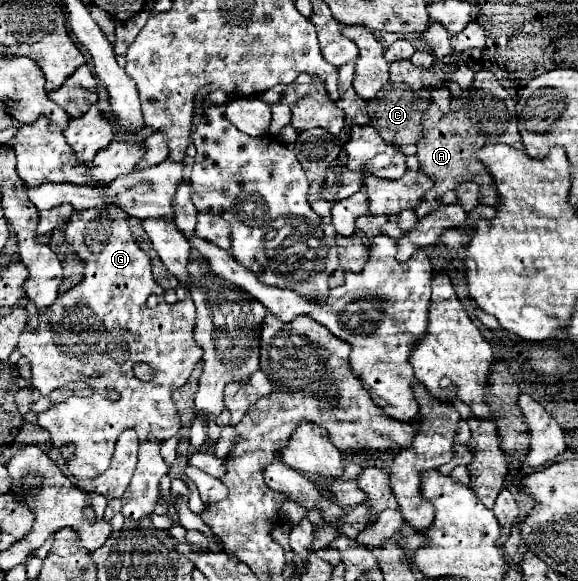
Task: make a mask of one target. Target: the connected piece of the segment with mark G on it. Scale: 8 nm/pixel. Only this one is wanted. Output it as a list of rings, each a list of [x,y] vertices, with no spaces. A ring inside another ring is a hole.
[[[106,205],[76,211],[70,217],[64,237],[84,263],[84,285],[88,289],[72,287],[68,293],[58,295],[44,313],[32,309],[28,325],[20,335],[18,351],[30,363],[32,385],[44,395],[78,381],[88,383],[90,391],[86,397],[72,395],[68,401],[46,411],[46,415],[38,415],[38,425],[50,431],[54,447],[66,443],[76,447],[68,467],[74,477],[84,481],[108,469],[116,437],[124,429],[134,429],[140,439],[138,462],[128,491],[122,497],[122,515],[142,519],[152,515],[158,499],[158,483],[168,473],[159,445],[174,437],[182,427],[172,391],[186,385],[196,363],[202,359],[202,349],[194,341],[196,307],[190,299],[174,305],[162,299],[164,289],[152,277],[150,257],[132,239],[128,215],[122,209]],[[152,293],[160,297],[164,309],[146,307],[146,299]],[[138,361],[154,369],[156,377],[152,381],[134,377],[132,367]]]

